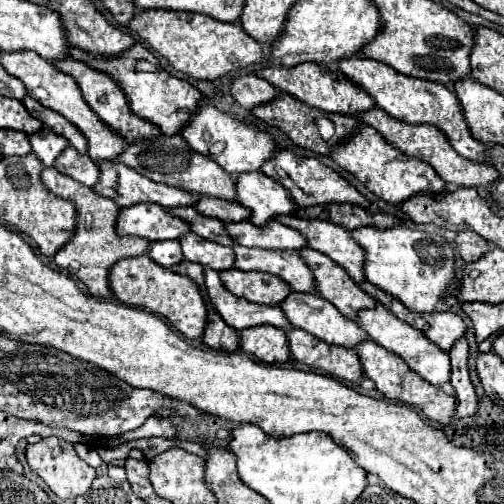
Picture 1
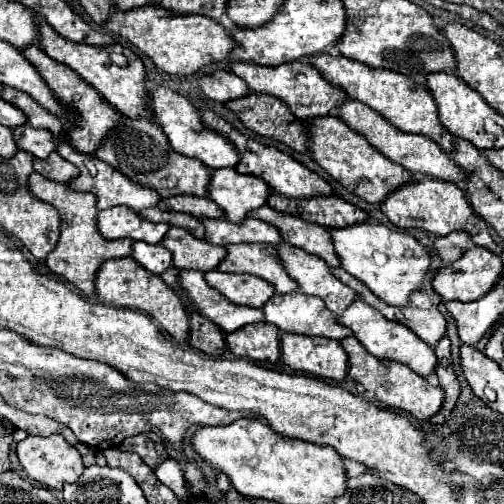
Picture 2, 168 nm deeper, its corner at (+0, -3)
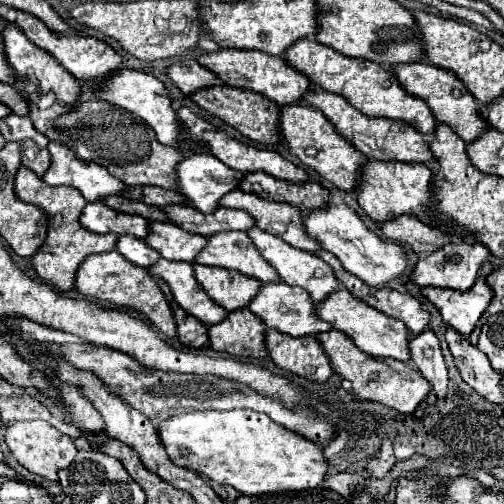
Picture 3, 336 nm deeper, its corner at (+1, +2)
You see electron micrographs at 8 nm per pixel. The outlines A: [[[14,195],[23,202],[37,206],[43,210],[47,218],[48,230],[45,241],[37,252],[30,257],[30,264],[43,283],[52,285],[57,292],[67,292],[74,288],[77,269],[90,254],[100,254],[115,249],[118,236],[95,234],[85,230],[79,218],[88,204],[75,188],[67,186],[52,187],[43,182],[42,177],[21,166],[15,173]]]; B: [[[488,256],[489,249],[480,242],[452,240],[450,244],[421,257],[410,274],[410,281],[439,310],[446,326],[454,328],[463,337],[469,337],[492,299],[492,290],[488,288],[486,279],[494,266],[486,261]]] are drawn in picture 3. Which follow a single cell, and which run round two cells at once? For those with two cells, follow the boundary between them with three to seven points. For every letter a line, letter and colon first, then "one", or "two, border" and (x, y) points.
A: one
B: two, border (485, 260), (481, 264), (474, 282), (464, 290), (435, 285), (425, 285), (419, 288)

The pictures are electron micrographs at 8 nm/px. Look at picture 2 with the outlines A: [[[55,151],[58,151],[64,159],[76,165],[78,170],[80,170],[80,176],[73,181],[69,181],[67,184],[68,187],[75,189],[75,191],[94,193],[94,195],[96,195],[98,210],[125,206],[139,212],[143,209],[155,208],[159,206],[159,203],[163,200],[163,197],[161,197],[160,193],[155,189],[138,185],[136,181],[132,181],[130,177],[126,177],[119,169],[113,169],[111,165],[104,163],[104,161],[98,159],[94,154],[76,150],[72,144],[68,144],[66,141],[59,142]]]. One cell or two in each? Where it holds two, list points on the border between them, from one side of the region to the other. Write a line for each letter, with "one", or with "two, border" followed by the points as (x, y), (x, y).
A: one

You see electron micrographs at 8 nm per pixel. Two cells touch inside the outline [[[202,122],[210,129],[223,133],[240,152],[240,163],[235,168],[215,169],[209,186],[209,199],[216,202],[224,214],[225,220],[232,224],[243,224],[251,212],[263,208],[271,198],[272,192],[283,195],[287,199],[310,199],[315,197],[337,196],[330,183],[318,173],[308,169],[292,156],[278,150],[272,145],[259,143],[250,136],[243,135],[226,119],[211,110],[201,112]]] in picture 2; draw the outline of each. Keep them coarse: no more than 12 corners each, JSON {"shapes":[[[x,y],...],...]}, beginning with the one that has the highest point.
{"shapes":[[[211,110],[205,126],[239,150],[239,173],[287,199],[337,196],[324,177]],[[213,170],[207,196],[243,224],[268,204],[260,177]]]}

